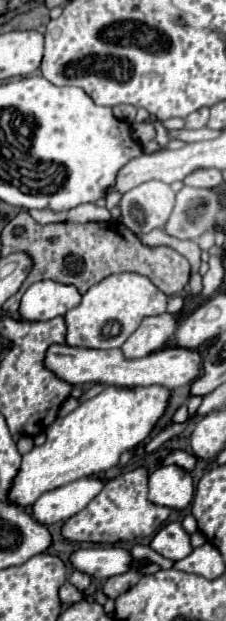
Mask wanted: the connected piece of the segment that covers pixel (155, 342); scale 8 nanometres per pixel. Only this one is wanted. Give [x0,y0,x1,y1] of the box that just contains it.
[122,313,176,359]

